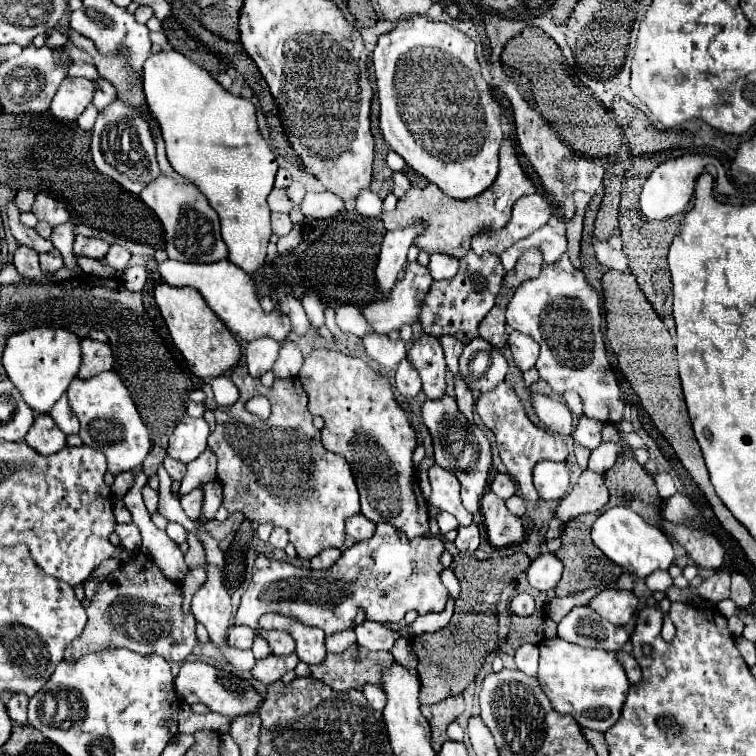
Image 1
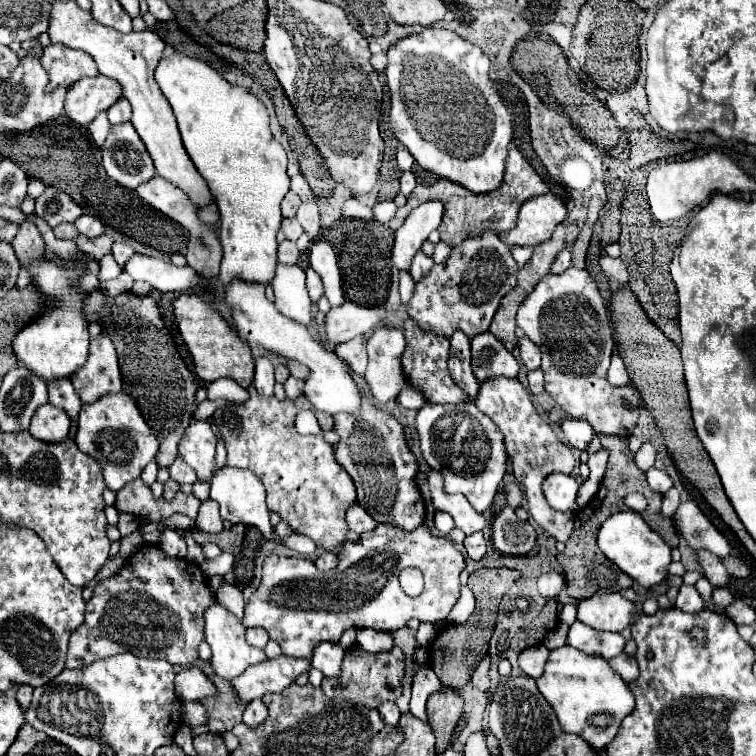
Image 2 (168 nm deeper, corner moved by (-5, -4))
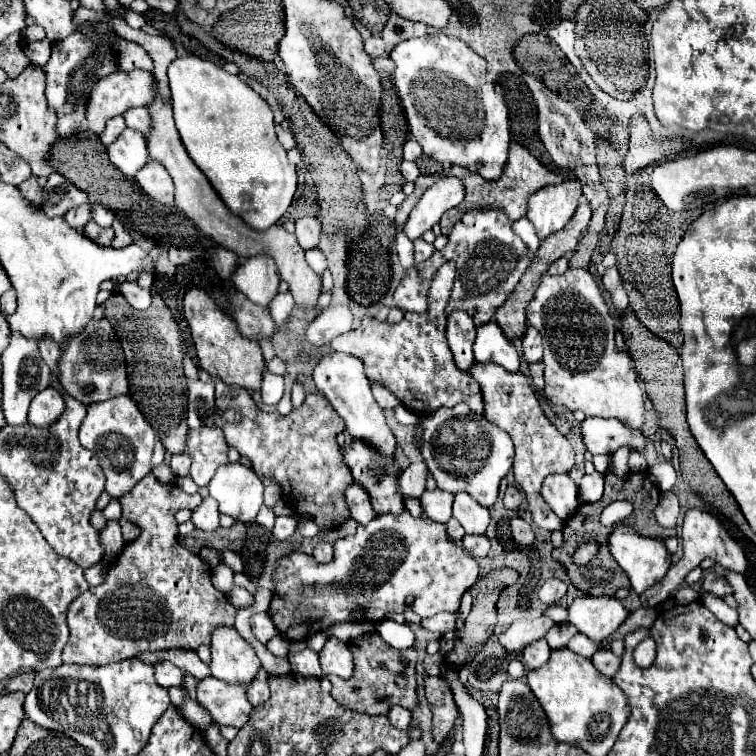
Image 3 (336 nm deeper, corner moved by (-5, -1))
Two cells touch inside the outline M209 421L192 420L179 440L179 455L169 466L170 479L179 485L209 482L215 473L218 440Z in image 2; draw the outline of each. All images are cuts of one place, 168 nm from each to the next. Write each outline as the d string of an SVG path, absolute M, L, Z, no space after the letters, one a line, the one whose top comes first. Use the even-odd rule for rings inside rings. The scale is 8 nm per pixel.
M192 420L179 440L178 452L193 472L197 481L209 482L215 473L218 440L209 421Z
M179 455L172 465L169 466L169 473L170 479L174 480L174 482L177 482L179 485L187 483L193 485L197 482L196 473L193 472L190 465L181 459Z

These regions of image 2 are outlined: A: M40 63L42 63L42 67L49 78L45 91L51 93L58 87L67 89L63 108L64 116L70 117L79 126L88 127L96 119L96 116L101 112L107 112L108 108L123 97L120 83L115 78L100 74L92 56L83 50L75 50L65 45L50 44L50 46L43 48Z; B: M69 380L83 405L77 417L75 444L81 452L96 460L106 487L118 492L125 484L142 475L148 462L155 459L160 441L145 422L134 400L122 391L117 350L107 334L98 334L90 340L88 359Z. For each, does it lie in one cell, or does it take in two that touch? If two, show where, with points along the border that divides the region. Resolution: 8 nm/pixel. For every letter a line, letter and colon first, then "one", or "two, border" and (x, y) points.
A: two, border (99, 74), (81, 77), (67, 89)
B: two, border (121, 391), (110, 392), (92, 403), (82, 404)

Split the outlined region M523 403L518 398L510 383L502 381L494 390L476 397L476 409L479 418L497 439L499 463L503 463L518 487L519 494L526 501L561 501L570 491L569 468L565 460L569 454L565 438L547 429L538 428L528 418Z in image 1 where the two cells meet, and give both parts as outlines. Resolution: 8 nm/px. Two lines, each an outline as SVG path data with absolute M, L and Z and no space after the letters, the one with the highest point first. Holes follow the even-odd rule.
M502 381L494 390L476 397L476 409L479 418L497 439L499 463L503 463L506 473L509 473L518 487L519 494L526 501L535 501L539 495L532 481L534 466L540 460L565 460L569 454L565 438L547 429L538 428L528 418L523 403L518 398L510 383Z
M540 460L532 472L533 485L539 499L543 501L561 501L570 491L569 468L565 462Z

